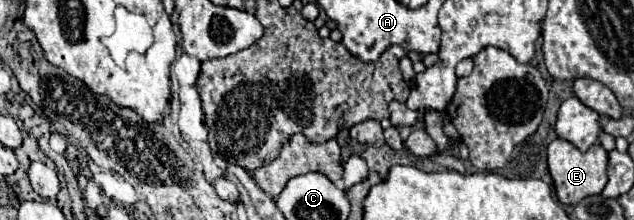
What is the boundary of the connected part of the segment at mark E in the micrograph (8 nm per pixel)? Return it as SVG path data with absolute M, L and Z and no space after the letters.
M557 138L547 146L547 164L561 204L579 204L587 196L601 194L607 184L607 152L601 144L593 144L587 152L579 152L571 142Z

